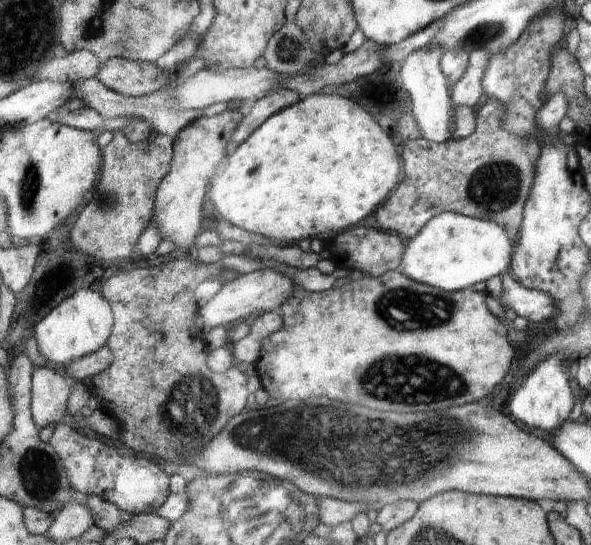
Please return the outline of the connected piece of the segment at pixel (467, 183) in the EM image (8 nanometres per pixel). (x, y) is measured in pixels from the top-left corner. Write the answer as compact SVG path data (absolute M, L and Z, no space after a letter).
M487 99L481 109L476 109L476 126L471 135L463 139L455 137L443 143L431 143L427 139L409 139L403 143L401 155L405 158L405 179L400 186L389 195L389 199L377 210L375 219L379 229L386 232L395 231L404 239L414 238L425 224L443 212L455 212L472 218L491 220L501 224L513 240L519 234L524 219L525 199L533 187L533 175L537 167L537 155L541 155L541 139L525 139L501 131L501 115L505 107L495 99Z

